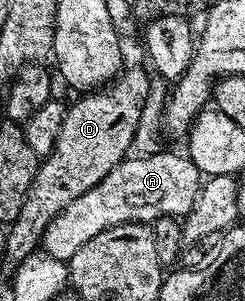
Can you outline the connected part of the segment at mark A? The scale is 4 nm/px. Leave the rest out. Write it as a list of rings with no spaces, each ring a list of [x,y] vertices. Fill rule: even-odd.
[[[155,150],[149,154],[138,154],[135,156],[135,160],[126,158],[122,163],[116,165],[98,185],[93,186],[87,193],[80,195],[70,205],[65,206],[48,222],[48,226],[41,236],[41,247],[46,254],[54,259],[69,262],[72,254],[76,254],[76,250],[80,250],[80,246],[84,246],[84,242],[96,238],[96,234],[100,234],[112,226],[145,224],[159,220],[162,216],[185,217],[194,204],[194,199],[198,197],[198,189],[200,187],[199,170],[190,161],[189,155],[182,154],[182,156],[177,156],[174,152]]]

